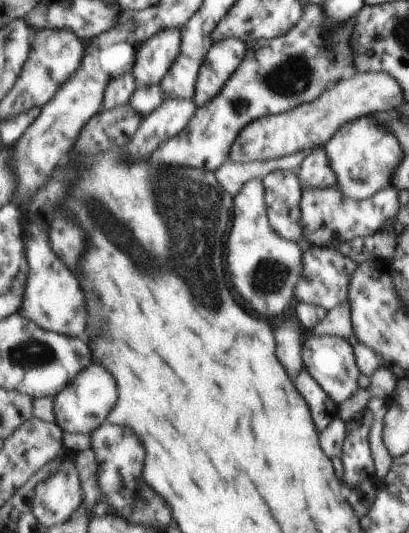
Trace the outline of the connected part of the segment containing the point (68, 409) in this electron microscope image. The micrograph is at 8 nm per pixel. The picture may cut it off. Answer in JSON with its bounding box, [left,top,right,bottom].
[54,362,118,435]

